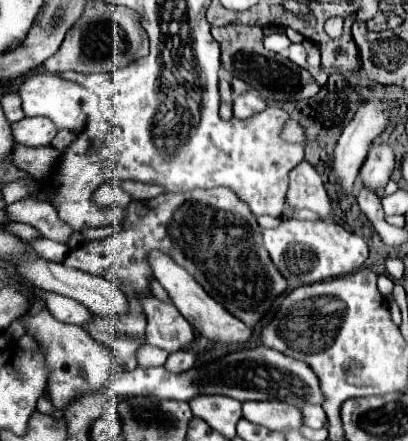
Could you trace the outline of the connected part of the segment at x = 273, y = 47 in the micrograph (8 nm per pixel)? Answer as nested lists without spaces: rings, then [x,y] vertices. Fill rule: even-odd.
[[[273,33],[264,39],[265,48],[275,53],[283,52],[290,44],[291,41],[285,34]]]

